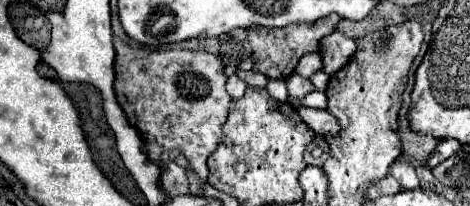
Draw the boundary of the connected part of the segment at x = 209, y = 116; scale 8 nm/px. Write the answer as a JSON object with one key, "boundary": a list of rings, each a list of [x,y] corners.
{"boundary":[[[118,37],[114,39],[114,49],[114,91],[128,121],[142,133],[148,157],[160,165],[164,151],[180,149],[186,155],[190,167],[202,179],[206,179],[206,159],[222,139],[222,125],[226,123],[232,101],[226,93],[222,61],[206,51],[144,51],[126,45]]]}

